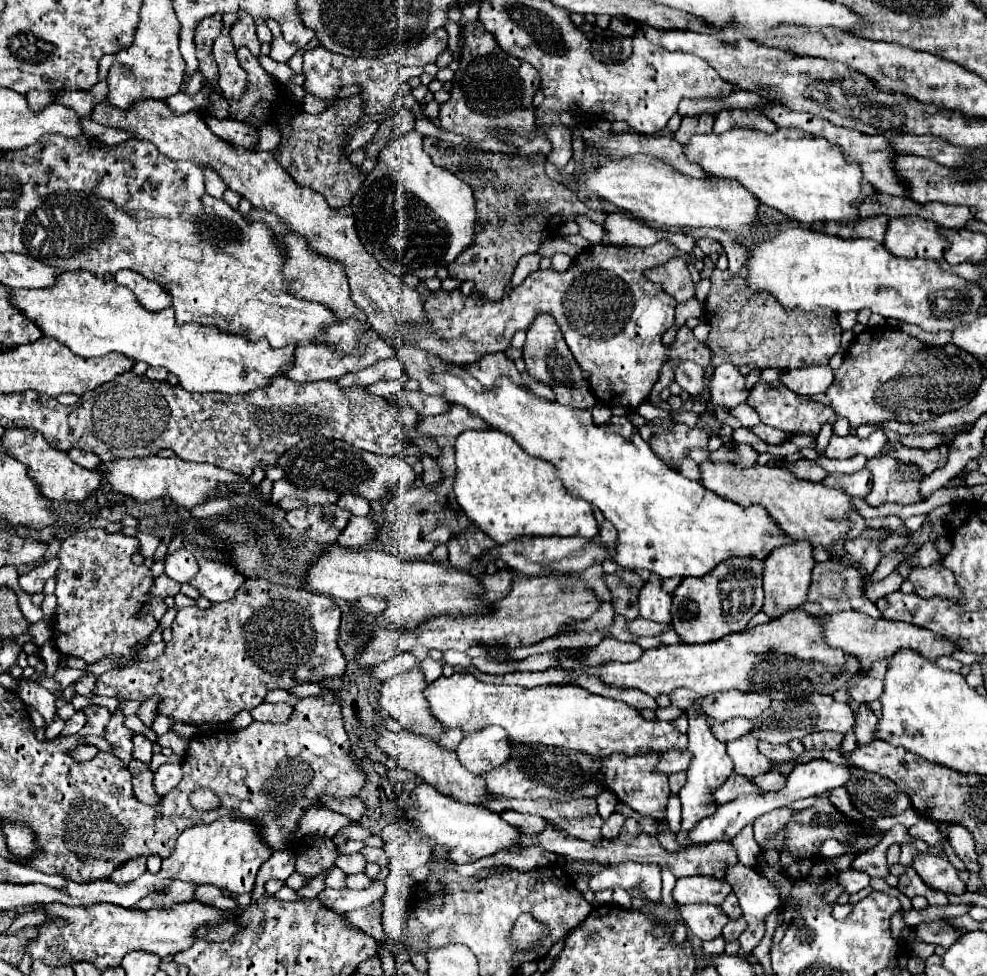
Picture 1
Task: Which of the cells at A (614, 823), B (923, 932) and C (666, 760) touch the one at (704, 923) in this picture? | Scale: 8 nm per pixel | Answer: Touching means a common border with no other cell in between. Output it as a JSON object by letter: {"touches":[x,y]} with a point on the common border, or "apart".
{"A":"apart","B":"apart","C":"apart"}

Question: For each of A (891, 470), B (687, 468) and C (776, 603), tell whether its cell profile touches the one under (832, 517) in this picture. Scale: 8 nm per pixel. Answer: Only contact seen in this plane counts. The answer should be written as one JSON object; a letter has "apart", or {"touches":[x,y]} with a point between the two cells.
{"A":{"touches":[870,483]},"B":{"touches":[699,472]},"C":{"touches":[806,540]}}

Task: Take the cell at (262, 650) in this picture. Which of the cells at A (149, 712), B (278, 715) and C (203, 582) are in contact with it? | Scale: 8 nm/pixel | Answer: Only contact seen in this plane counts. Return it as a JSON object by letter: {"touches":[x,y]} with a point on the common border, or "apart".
{"A":{"touches":[152,697]},"B":{"touches":[257,705]},"C":{"touches":[232,597]}}

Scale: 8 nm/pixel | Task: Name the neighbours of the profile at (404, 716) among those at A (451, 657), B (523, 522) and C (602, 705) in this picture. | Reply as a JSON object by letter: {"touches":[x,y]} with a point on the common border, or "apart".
{"A":"apart","B":"apart","C":{"touches":[430,711]}}

